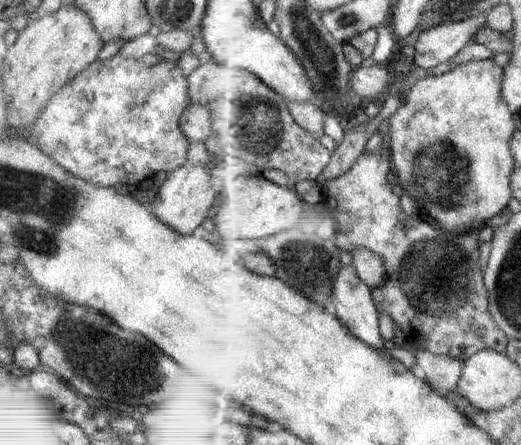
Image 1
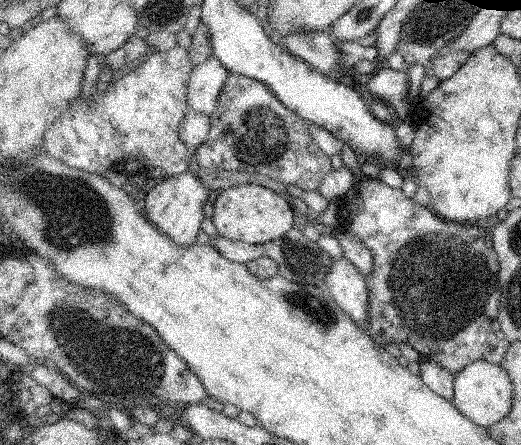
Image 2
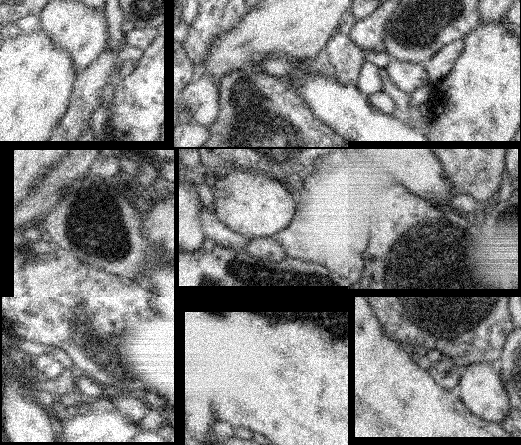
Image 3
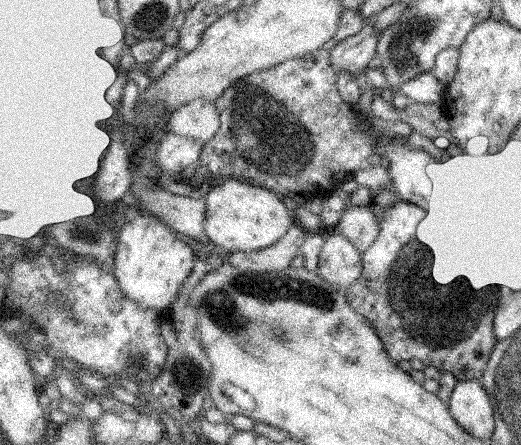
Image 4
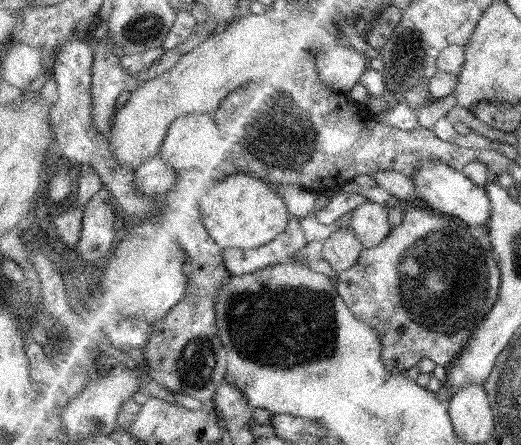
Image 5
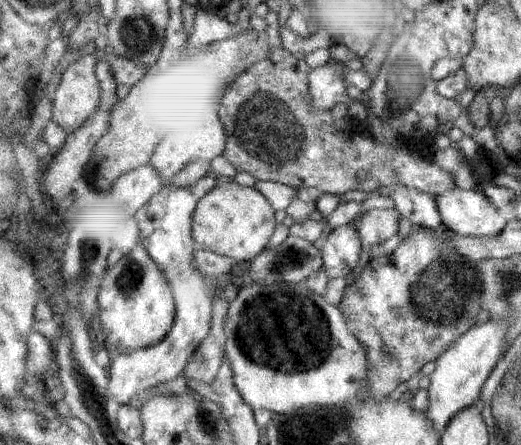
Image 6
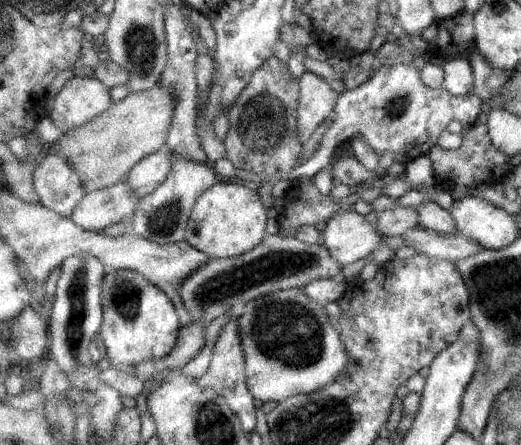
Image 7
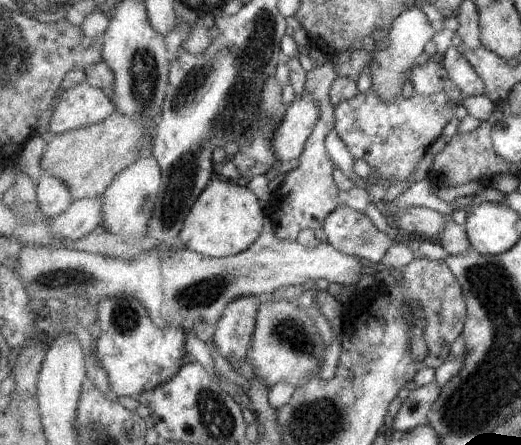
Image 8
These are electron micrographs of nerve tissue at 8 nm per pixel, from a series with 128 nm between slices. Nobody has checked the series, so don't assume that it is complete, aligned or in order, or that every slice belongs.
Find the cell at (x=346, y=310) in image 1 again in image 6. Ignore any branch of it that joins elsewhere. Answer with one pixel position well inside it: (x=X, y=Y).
(x=343, y=247)

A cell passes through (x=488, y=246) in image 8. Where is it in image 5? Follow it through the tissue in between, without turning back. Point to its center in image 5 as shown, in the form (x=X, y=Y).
(x=442, y=188)

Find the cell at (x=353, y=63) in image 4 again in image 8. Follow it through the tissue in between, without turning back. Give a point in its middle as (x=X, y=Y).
(x=304, y=113)

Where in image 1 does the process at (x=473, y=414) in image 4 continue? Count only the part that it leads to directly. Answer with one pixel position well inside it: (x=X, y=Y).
(x=491, y=382)

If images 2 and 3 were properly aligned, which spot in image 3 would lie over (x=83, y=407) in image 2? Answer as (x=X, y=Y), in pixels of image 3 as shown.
(x=84, y=403)

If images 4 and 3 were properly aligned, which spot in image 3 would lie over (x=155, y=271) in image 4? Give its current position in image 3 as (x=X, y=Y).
(x=168, y=272)

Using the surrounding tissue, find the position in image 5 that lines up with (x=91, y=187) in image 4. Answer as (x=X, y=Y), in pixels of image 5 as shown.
(x=88, y=192)

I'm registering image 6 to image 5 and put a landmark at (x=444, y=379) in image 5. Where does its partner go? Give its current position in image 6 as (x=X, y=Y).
(x=441, y=384)

